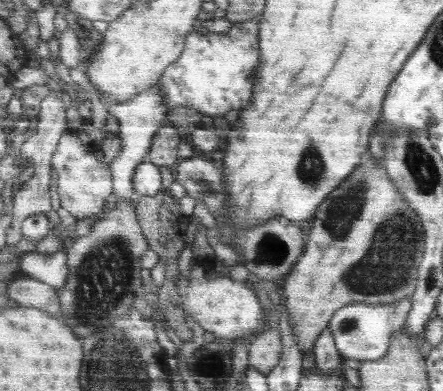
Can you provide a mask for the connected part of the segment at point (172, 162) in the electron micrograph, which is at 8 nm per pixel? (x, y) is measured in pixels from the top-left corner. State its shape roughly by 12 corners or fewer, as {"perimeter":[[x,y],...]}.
{"perimeter":[[168,121],[147,161],[177,170],[181,134]]}

